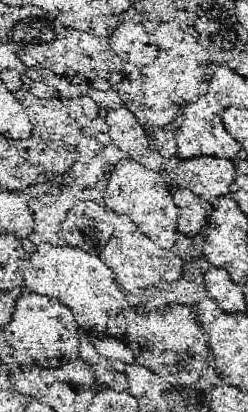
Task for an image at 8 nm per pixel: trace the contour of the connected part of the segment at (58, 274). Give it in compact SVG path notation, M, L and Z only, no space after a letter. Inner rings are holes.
M39 243L29 259L29 269L23 273L23 281L31 293L67 305L75 317L75 323L85 329L103 329L125 309L125 301L111 269L97 255L87 255L87 251L79 251L75 247L53 247Z

